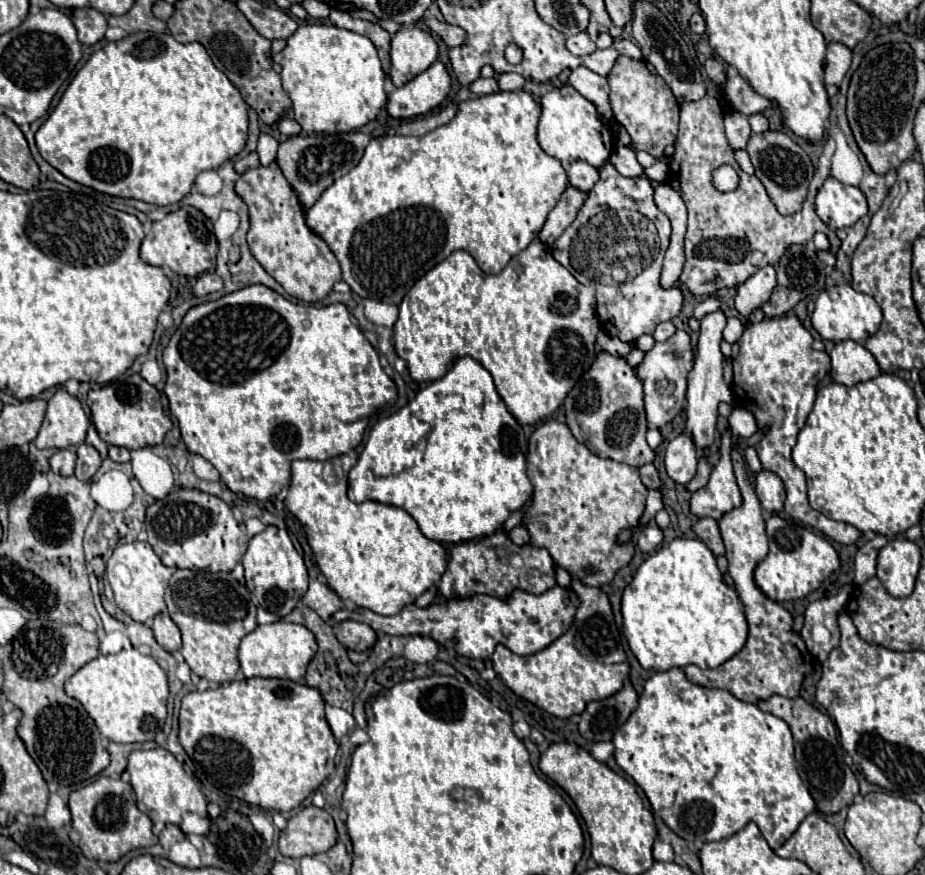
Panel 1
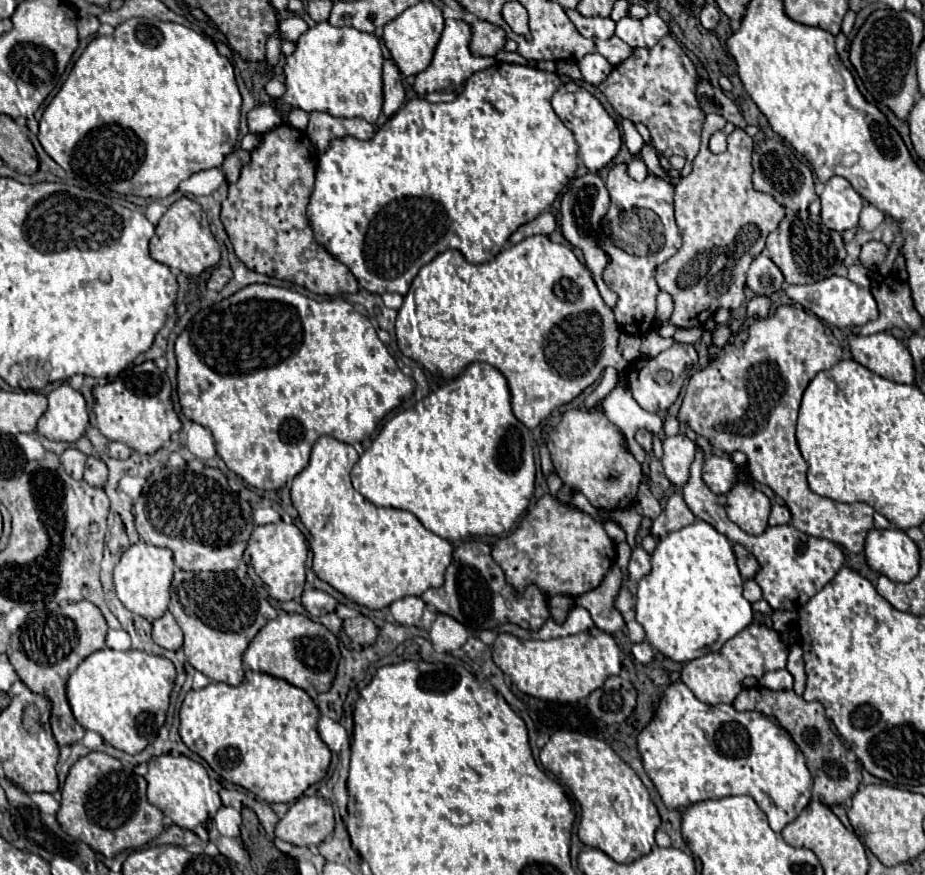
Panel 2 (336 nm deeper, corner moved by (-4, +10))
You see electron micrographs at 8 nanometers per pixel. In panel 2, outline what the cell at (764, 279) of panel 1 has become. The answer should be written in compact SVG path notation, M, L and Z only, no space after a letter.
M760 253L746 275L746 285L756 293L756 295L772 295L782 289L784 277L782 271L772 263L772 259L766 253Z

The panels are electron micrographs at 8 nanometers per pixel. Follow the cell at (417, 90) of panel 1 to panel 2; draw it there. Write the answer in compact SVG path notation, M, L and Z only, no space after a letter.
M446 19L442 37L440 37L440 43L438 43L438 47L436 47L436 53L434 53L434 59L432 59L430 67L416 75L414 91L416 91L418 95L426 95L426 93L432 93L432 91L444 91L444 93L460 91L462 85L464 85L464 81L466 81L472 73L482 71L482 69L486 69L486 67L492 67L492 65L496 63L494 57L476 57L476 55L470 51L470 37L472 37L472 29L470 29L470 25L468 25L466 21Z

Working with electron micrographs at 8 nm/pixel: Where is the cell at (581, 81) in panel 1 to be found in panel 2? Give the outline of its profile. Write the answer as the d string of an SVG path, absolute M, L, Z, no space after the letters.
M590 53L578 61L578 69L580 69L586 83L598 85L608 77L608 73L612 71L612 65L602 55Z

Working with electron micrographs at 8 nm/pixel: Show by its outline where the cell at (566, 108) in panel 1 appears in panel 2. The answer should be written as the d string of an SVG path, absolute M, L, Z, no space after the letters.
M566 81L554 93L552 107L554 107L556 115L562 119L562 123L574 133L576 143L580 147L578 157L584 161L584 165L592 173L596 173L598 169L602 169L616 157L616 153L620 151L620 145L622 145L620 129L618 129L616 121L612 119L612 115L604 109L604 105L590 91L586 91L582 85L578 85L574 81Z

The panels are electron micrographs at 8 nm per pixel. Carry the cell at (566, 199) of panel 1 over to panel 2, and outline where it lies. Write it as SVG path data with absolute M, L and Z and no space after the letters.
M544 211L544 213L538 215L534 221L518 227L518 231L514 231L514 235L510 237L510 243L512 243L512 245L514 245L514 243L520 243L522 239L526 239L526 237L530 237L530 235L538 235L538 233L550 235L554 229L556 229L556 219L554 219L554 215L548 213L548 211Z

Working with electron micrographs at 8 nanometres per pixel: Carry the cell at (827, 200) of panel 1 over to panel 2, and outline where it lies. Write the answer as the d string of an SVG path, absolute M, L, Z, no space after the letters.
M832 177L820 195L822 221L834 231L846 231L858 225L858 215L862 211L862 197L852 189L852 185L842 177Z

